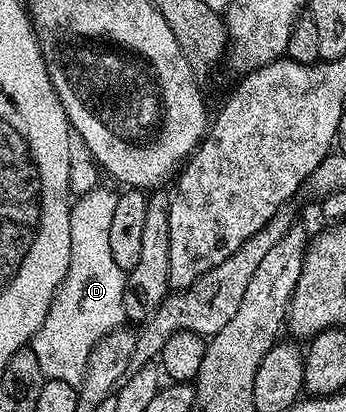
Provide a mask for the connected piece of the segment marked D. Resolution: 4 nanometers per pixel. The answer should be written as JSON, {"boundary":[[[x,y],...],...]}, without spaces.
{"boundary":[[[103,189],[90,190],[71,207],[69,272],[55,291],[45,324],[37,328],[29,343],[37,356],[37,364],[41,364],[44,379],[61,380],[76,388],[83,382],[95,346],[125,322],[123,297],[127,276],[124,270],[117,268],[117,260],[113,260],[109,249],[109,228],[119,194]]]}

